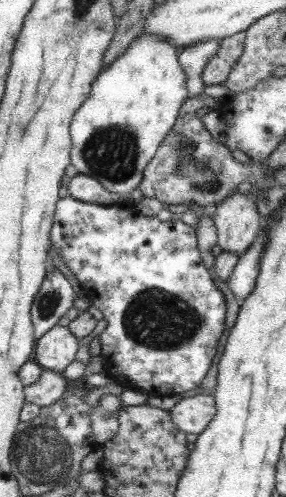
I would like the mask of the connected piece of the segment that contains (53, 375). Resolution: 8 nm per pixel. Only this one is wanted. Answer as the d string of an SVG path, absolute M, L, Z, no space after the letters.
M43 370L40 379L25 387L25 398L28 403L34 403L41 408L56 403L67 391L68 379L63 373L53 370Z

